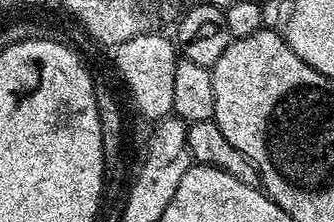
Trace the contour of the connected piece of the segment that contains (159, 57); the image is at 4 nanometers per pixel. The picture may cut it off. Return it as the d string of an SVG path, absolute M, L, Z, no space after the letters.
M155 31L136 35L128 39L128 43L117 46L114 61L118 64L118 73L124 84L130 88L130 97L134 105L150 120L157 123L164 117L173 114L172 86L176 80L176 67L180 60L173 40L161 37L161 32Z

